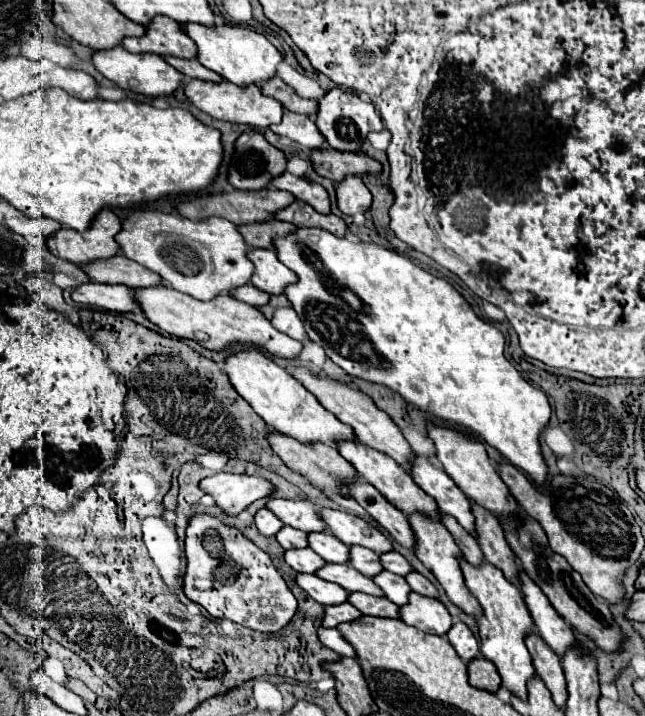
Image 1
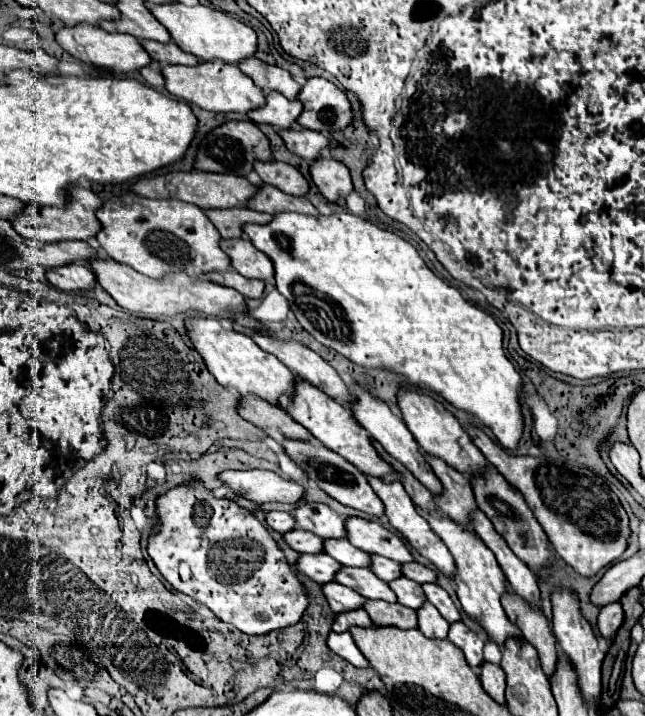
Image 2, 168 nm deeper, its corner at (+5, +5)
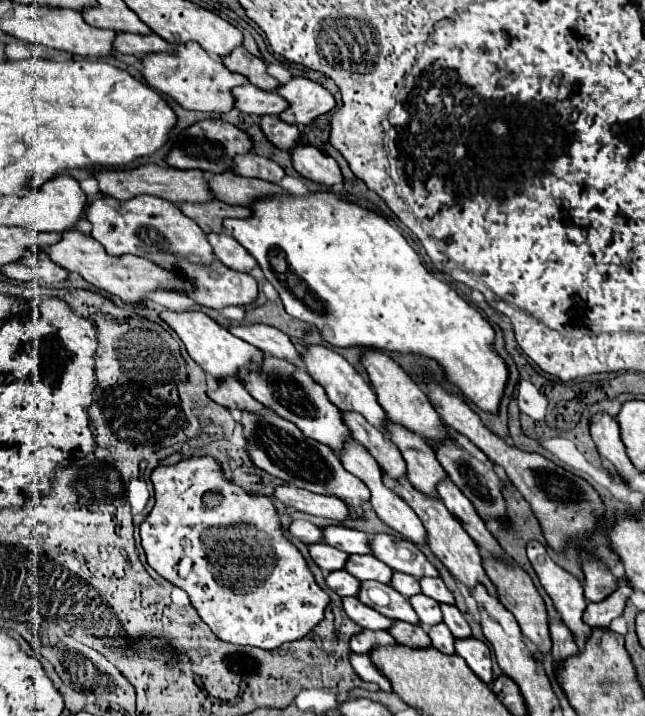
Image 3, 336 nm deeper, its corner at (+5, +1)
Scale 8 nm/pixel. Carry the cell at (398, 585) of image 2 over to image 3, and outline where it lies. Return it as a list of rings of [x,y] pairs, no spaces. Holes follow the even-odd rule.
[[[414,595],[410,597],[410,605],[414,607],[414,611],[418,613],[418,617],[422,619],[422,625],[424,627],[432,627],[436,623],[442,623],[442,615],[440,615],[440,605],[426,597],[426,595]]]

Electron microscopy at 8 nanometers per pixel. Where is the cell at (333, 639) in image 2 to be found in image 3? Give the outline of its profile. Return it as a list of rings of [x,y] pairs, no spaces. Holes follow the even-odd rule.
[[[350,653],[350,661],[352,661],[354,671],[356,671],[364,681],[376,683],[382,691],[392,691],[392,689],[390,689],[392,685],[390,685],[390,681],[388,681],[388,677],[384,677],[384,673],[368,659],[368,655]]]

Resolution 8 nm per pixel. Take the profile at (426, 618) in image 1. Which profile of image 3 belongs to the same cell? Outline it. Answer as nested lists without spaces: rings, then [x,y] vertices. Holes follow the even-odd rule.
[[[444,623],[430,627],[428,635],[430,635],[430,639],[432,639],[432,645],[434,645],[438,651],[442,651],[442,653],[446,653],[446,655],[454,655],[454,641],[456,641],[456,639],[454,639],[454,635],[448,631],[448,627],[446,627]]]

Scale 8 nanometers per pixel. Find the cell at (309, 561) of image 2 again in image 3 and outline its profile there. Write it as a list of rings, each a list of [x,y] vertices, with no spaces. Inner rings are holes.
[[[332,571],[326,577],[326,585],[340,597],[356,597],[360,591],[360,581],[348,571]]]

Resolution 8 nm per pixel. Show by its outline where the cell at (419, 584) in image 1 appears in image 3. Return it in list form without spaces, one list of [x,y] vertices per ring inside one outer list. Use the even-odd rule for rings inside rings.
[[[440,605],[442,607],[442,613],[444,613],[444,623],[450,627],[452,635],[456,639],[466,639],[466,637],[472,637],[472,631],[470,631],[470,625],[466,621],[466,617],[458,611],[458,607],[452,607],[452,605]]]

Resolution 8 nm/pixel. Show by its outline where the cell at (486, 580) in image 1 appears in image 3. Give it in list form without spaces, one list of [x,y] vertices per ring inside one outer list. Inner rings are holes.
[[[400,477],[400,479],[394,479],[392,481],[392,491],[402,497],[414,511],[416,515],[420,517],[424,529],[426,529],[426,545],[430,547],[430,551],[448,567],[448,571],[458,579],[462,581],[466,587],[474,587],[476,583],[482,583],[490,595],[496,595],[496,589],[492,585],[492,581],[488,579],[484,567],[482,567],[482,557],[478,553],[478,547],[476,543],[472,543],[470,535],[464,531],[462,523],[452,519],[452,515],[448,515],[448,509],[444,507],[444,503],[440,503],[438,497],[430,497],[430,495],[424,495],[420,491],[416,491],[406,477]]]

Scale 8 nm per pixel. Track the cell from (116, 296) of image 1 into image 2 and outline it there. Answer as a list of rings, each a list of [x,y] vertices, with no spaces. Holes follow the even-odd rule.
[[[72,263],[50,269],[48,281],[62,291],[92,291],[98,285],[94,273],[84,263]]]

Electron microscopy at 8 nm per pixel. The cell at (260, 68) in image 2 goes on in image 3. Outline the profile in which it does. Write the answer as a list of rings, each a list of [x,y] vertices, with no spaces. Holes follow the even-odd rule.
[[[236,47],[236,51],[232,51],[232,55],[224,55],[222,63],[234,71],[244,75],[252,85],[264,89],[264,91],[274,91],[280,83],[270,77],[266,73],[266,63],[258,57],[254,57],[252,53],[248,53],[244,47]]]

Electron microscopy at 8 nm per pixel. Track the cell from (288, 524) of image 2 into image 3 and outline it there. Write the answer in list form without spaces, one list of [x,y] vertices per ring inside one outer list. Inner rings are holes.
[[[294,521],[290,525],[290,535],[298,537],[306,545],[312,545],[312,543],[318,543],[318,541],[322,543],[324,541],[322,529],[316,527],[316,525],[312,525],[310,521]]]

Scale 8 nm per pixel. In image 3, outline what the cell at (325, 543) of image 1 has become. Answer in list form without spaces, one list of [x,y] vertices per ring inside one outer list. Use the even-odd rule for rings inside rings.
[[[352,555],[346,563],[346,571],[350,571],[360,581],[372,579],[372,581],[386,583],[386,585],[390,585],[390,579],[394,573],[388,565],[384,565],[374,555]]]

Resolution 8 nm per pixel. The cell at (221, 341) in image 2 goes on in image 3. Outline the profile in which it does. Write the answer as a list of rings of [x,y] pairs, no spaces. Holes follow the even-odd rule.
[[[162,311],[160,313],[162,321],[168,323],[176,335],[182,339],[182,343],[186,345],[186,351],[188,355],[204,369],[204,373],[212,375],[214,379],[220,379],[220,377],[238,377],[238,371],[240,369],[250,369],[250,371],[258,371],[260,369],[260,363],[262,363],[262,353],[252,347],[250,343],[234,337],[226,327],[218,325],[214,319],[210,319],[206,313],[202,311],[182,311],[182,313],[176,313],[176,311]],[[186,325],[196,325],[188,335],[186,335]]]

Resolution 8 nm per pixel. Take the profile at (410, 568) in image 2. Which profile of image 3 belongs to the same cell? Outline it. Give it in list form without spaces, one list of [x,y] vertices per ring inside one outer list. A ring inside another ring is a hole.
[[[422,577],[420,585],[422,585],[422,593],[432,597],[434,601],[454,605],[454,595],[446,589],[446,585],[444,585],[444,581],[440,577]]]

